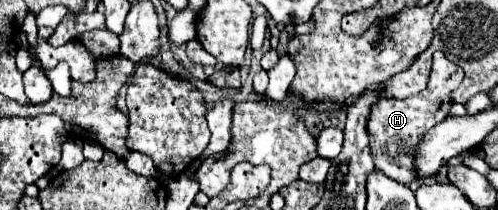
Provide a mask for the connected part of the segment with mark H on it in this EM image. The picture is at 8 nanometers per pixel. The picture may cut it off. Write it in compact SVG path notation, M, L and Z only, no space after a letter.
M435 52L429 86L423 92L409 96L405 100L379 98L373 104L371 116L367 122L367 130L369 130L369 146L371 146L375 170L387 174L389 178L393 178L401 184L407 184L413 190L417 186L421 186L419 174L415 174L415 170L411 170L411 146L415 146L415 142L419 142L419 138L423 138L423 134L429 128L433 128L435 124L439 124L447 118L447 112L453 106L451 94L455 88L459 88L459 84L463 82L463 76L465 74L463 74L461 66L453 64L443 52Z

